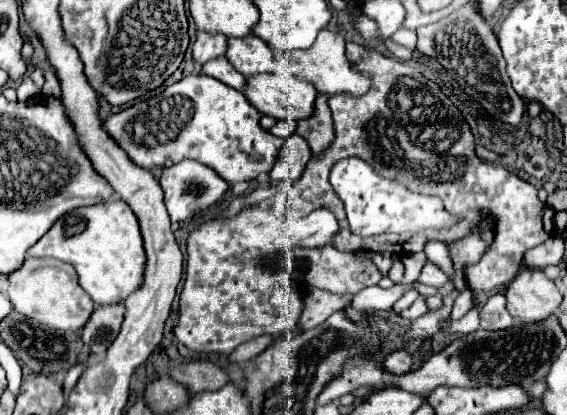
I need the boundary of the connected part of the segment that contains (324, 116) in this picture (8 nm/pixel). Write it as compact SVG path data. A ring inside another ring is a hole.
M317 93L313 115L309 119L297 121L295 133L305 137L313 153L321 153L321 149L333 141L333 119L331 119L331 109L327 101L329 101L329 95Z

